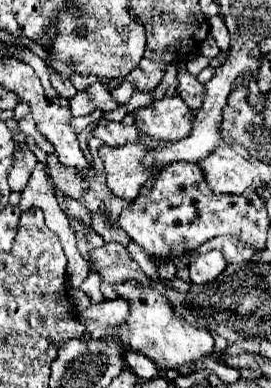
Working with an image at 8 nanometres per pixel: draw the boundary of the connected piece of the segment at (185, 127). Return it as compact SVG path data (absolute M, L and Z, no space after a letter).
M178 95L164 97L132 115L140 133L150 139L180 141L192 131L192 111Z

